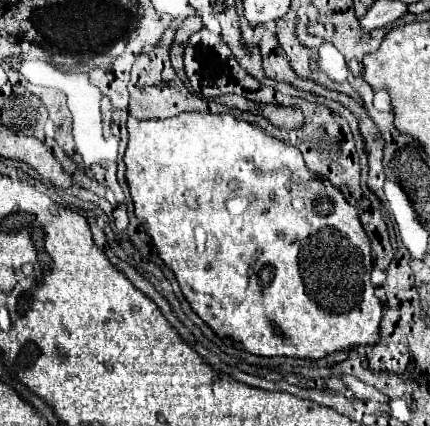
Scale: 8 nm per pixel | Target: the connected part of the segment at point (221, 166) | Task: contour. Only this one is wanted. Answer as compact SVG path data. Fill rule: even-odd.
M188 112L162 120L128 118L128 148L124 162L136 218L152 238L162 262L174 272L190 308L214 330L218 338L230 338L238 348L256 356L292 356L306 360L320 360L332 352L348 350L354 346L378 344L382 304L374 294L374 286L370 284L372 250L370 240L358 220L358 210L348 206L338 188L330 186L306 168L298 148L282 144L280 140L264 134L258 126L246 124L232 114Z

